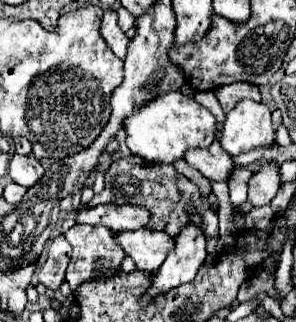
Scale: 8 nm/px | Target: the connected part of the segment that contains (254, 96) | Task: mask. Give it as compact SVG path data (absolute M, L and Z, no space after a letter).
M235 82L235 84L227 84L227 86L219 86L215 90L215 96L217 96L217 100L225 112L235 108L235 104L243 98L251 98L255 102L261 102L259 88L255 84L247 84L247 82Z

